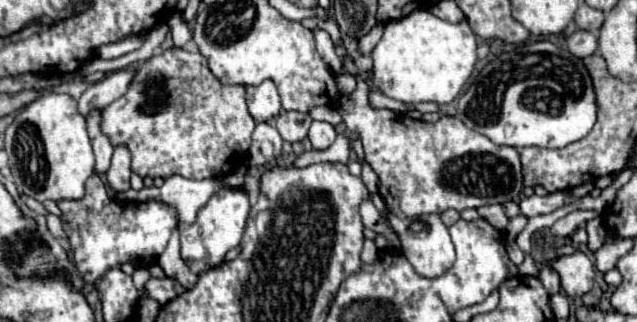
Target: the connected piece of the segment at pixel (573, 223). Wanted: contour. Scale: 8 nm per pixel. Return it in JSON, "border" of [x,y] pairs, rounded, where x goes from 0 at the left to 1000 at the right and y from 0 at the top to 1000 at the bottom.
{"border":[[[915,652],[896,658],[896,665],[890,665],[887,677],[874,683],[874,689],[865,702],[865,720],[868,720],[871,733],[896,733],[896,727],[909,708],[909,696],[915,696],[915,689],[934,677],[934,671],[937,671],[934,658],[915,658]]]}

